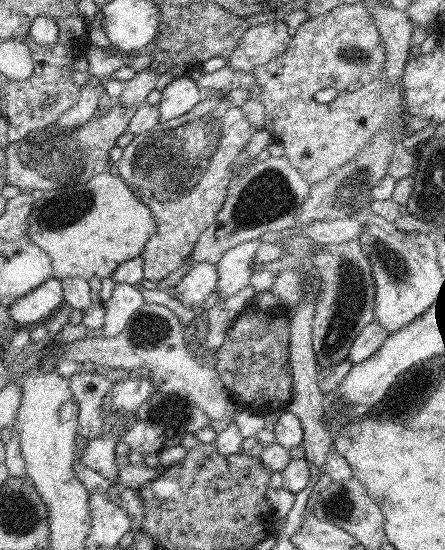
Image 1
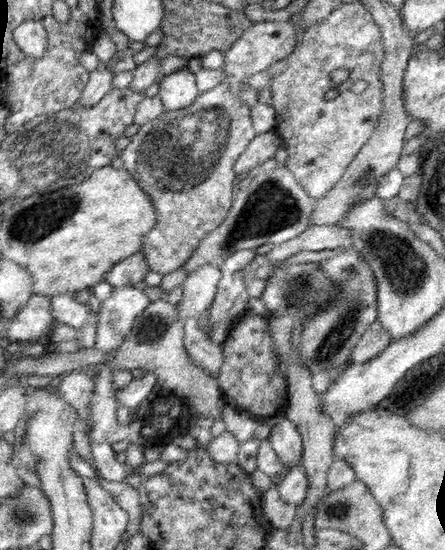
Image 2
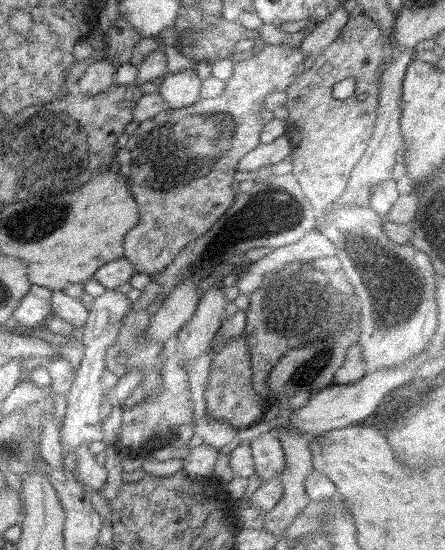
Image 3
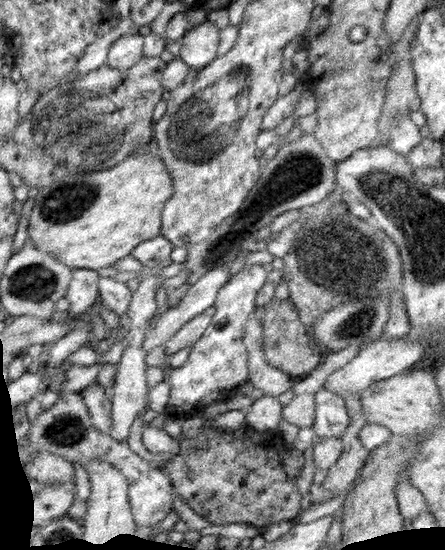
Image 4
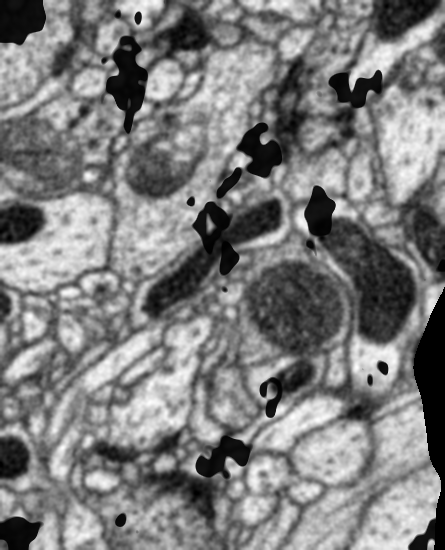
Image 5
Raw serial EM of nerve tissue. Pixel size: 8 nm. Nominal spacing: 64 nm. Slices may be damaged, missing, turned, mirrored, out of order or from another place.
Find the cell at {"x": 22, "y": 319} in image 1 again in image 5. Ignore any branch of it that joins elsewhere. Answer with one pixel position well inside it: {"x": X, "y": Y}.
{"x": 38, "y": 311}

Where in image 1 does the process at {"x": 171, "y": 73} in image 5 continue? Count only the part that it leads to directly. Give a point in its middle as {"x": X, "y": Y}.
{"x": 181, "y": 96}

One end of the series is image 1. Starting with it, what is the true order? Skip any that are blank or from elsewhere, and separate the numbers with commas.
1, 2, 3, 4, 5

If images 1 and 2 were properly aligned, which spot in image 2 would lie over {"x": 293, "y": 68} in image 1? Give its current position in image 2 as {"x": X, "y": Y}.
{"x": 300, "y": 65}

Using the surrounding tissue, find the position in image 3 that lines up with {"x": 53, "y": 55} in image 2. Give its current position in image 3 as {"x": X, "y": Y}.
{"x": 43, "y": 43}

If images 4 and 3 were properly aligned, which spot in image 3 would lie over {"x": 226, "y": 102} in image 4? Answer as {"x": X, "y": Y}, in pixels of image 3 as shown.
{"x": 201, "y": 139}

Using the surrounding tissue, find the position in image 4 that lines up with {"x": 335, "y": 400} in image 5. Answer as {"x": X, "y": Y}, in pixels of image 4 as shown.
{"x": 394, "y": 353}

